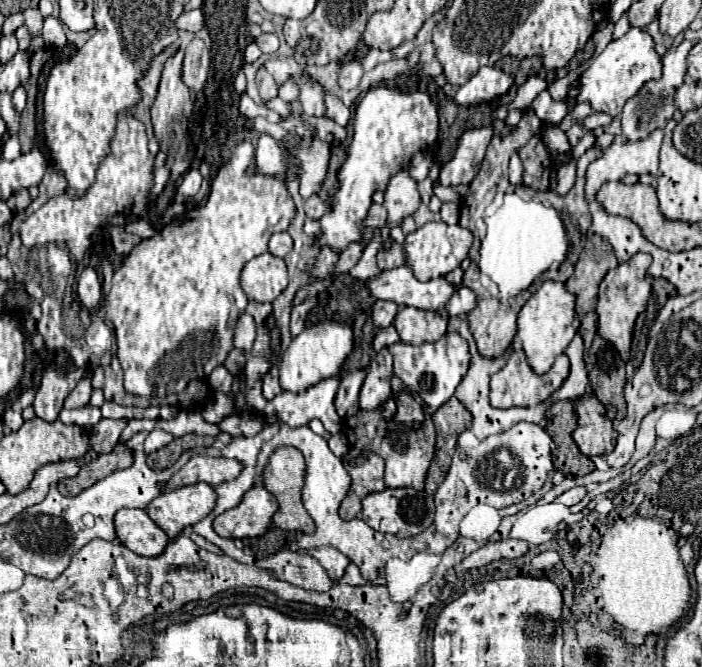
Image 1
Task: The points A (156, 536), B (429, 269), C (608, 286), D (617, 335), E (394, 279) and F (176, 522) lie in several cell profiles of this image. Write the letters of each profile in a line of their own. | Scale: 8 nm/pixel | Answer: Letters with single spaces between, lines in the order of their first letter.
A
B
C D
E
F

